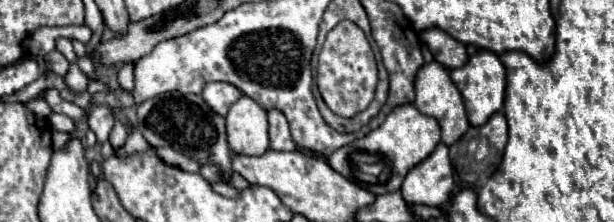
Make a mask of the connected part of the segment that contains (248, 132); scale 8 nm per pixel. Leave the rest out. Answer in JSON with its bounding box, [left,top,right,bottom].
[226,95,270,155]

